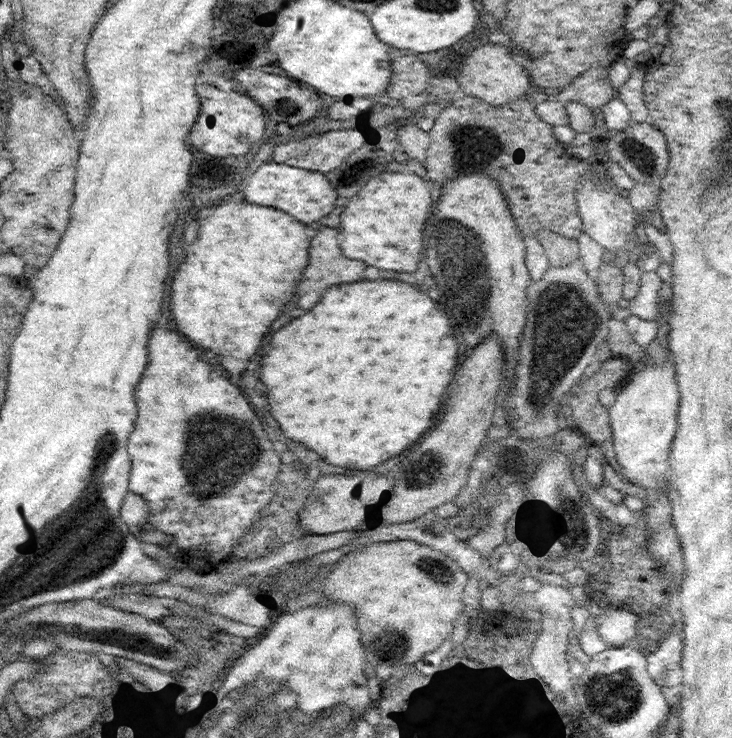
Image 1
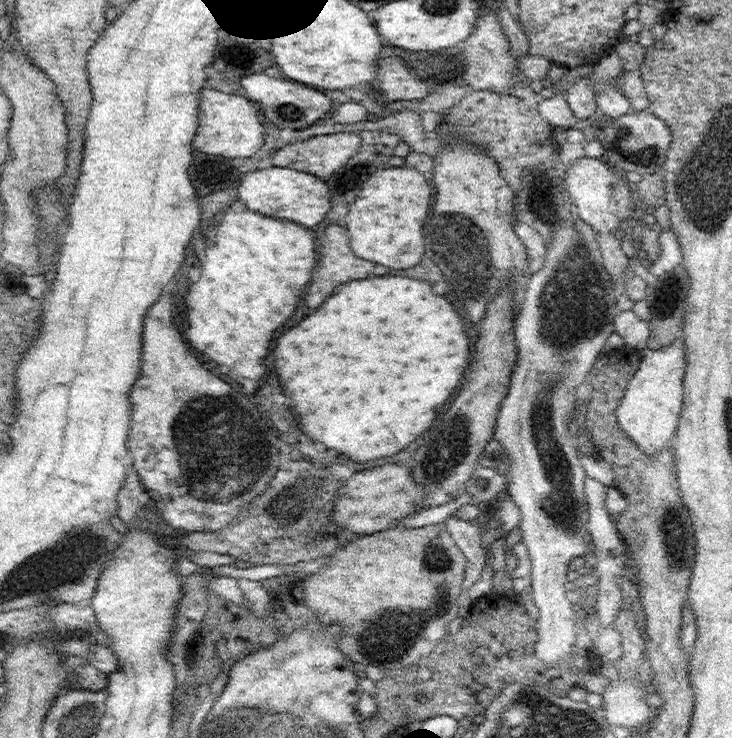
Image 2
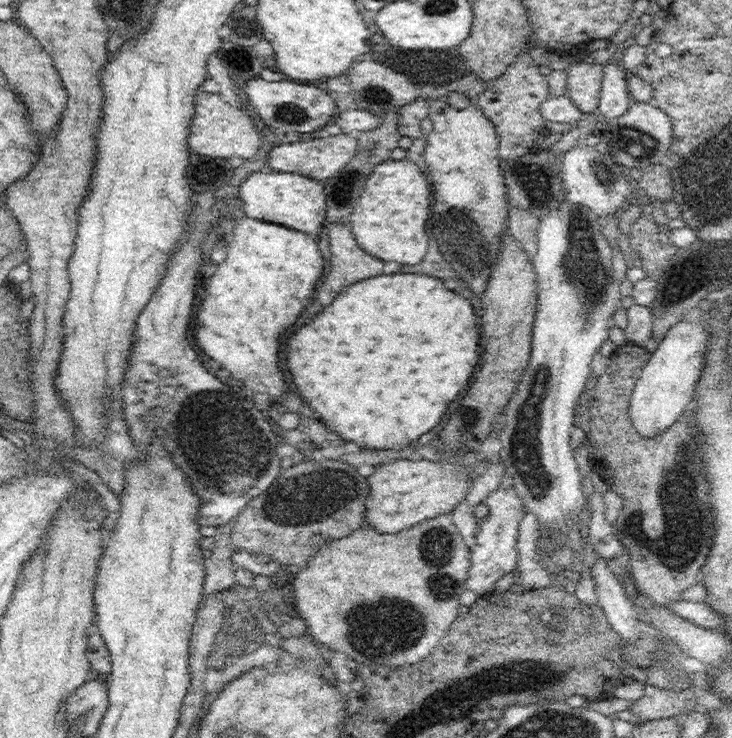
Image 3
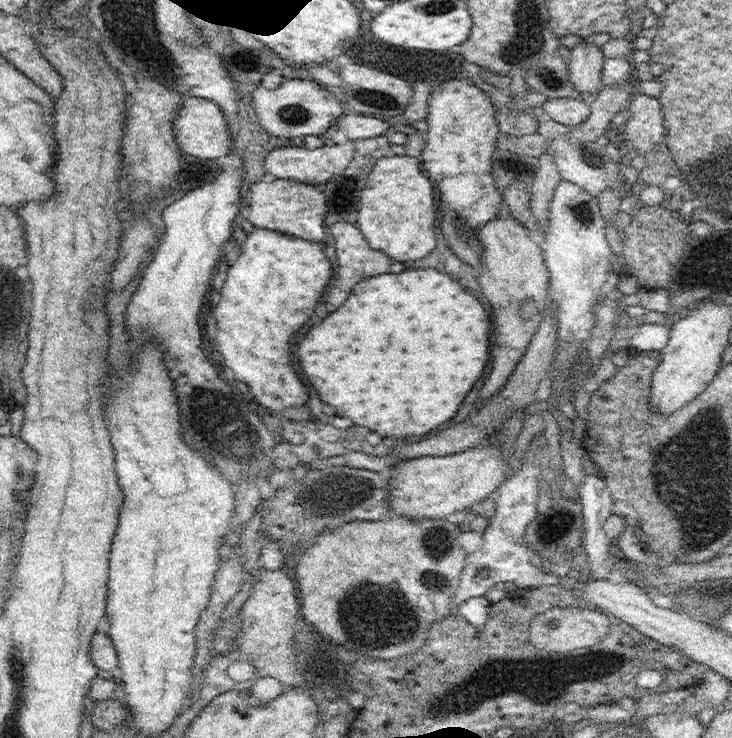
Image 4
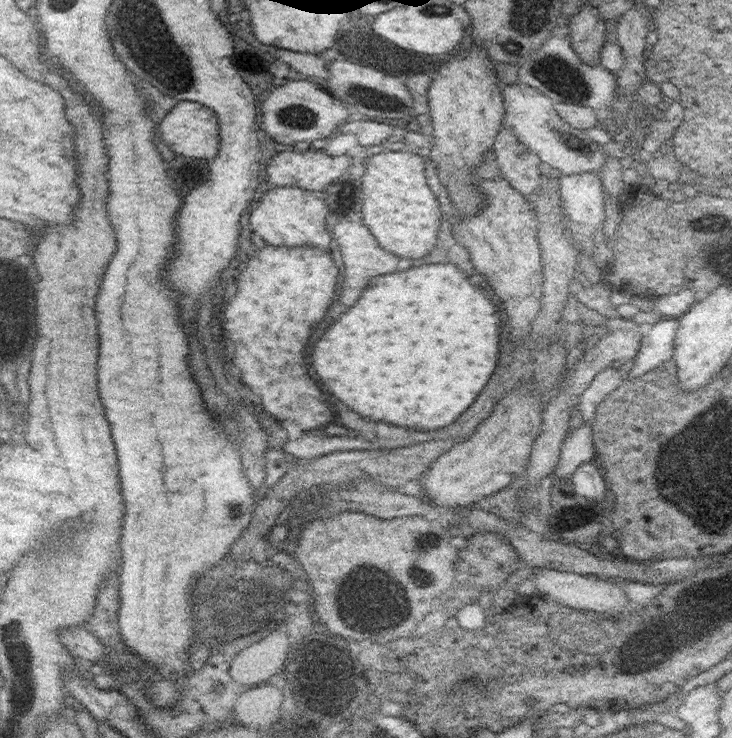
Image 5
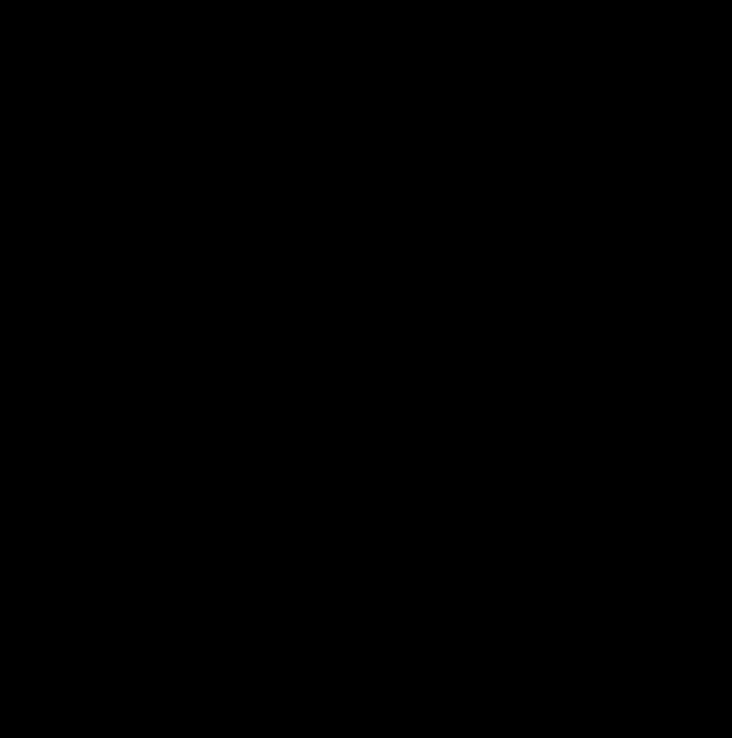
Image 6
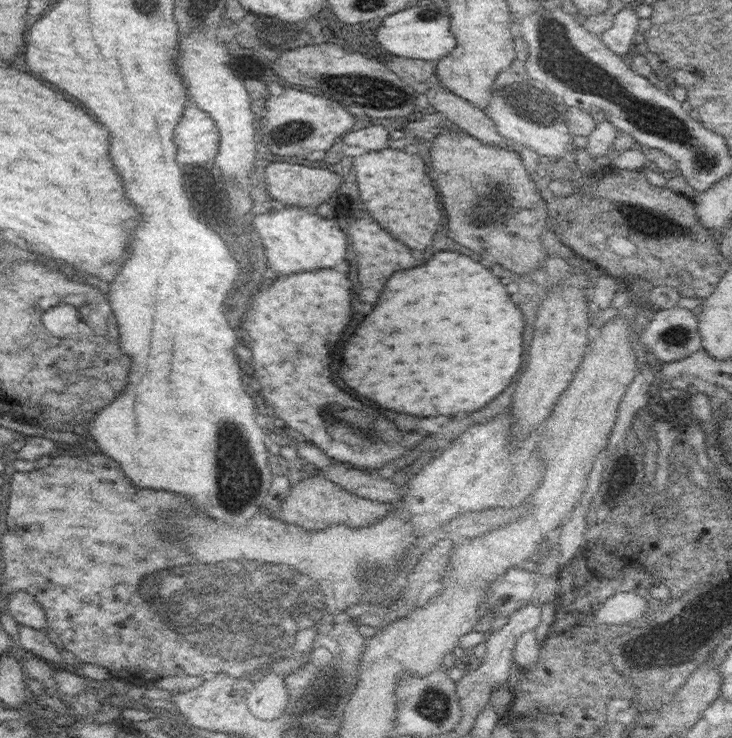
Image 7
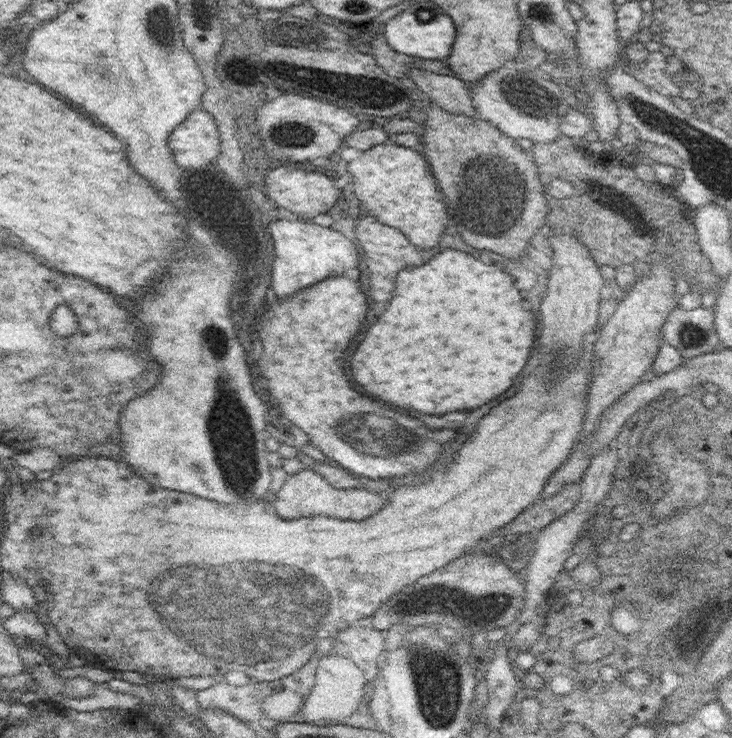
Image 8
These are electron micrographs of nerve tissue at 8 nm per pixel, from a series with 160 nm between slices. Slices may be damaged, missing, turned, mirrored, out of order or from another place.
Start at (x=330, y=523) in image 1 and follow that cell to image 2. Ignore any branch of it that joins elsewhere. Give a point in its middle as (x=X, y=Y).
(x=373, y=500)

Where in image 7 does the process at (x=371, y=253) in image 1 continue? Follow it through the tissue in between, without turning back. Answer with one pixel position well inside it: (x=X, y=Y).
(x=393, y=185)

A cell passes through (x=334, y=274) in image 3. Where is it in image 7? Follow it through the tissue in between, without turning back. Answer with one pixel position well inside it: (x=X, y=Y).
(x=379, y=256)

